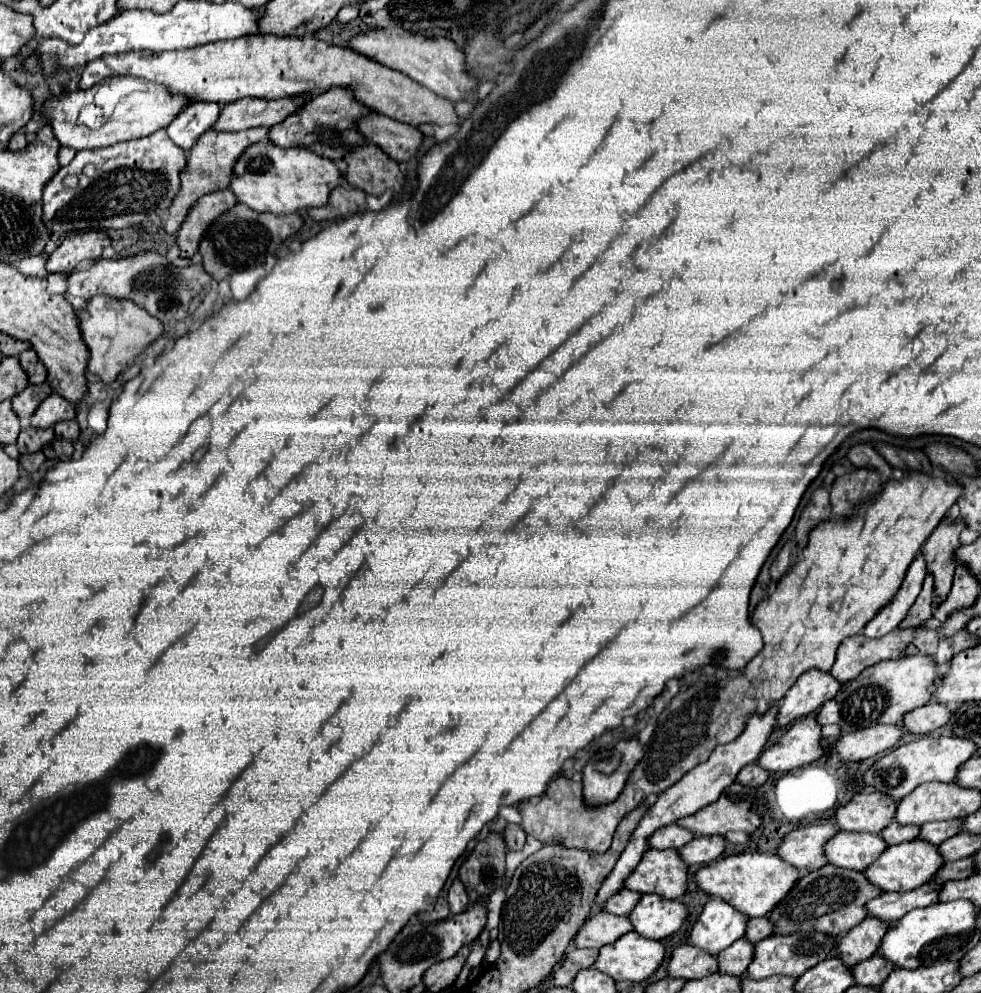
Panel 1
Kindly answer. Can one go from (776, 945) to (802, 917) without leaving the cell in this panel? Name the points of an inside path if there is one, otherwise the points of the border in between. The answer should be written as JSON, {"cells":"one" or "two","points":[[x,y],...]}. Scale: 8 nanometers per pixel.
{"cells":"two","points":[[775,935],[792,935],[794,932],[804,933],[809,931],[818,931],[825,932],[825,935],[839,937]]}

